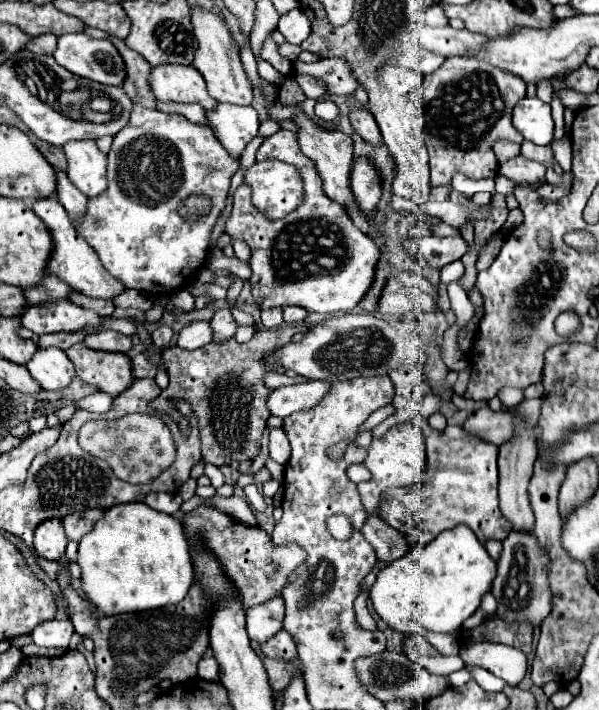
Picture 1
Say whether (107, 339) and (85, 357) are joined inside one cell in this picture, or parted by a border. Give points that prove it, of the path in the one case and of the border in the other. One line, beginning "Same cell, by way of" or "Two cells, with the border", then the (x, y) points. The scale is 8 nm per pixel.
Two cells, with the border (84, 343), (88, 348), (93, 348), (99, 351), (119, 352), (128, 355)

